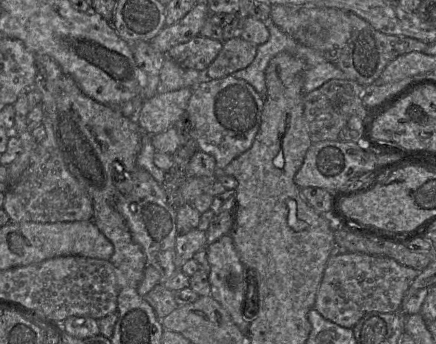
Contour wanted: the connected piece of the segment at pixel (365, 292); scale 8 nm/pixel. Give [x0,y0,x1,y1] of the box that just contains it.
[313,251,419,328]

